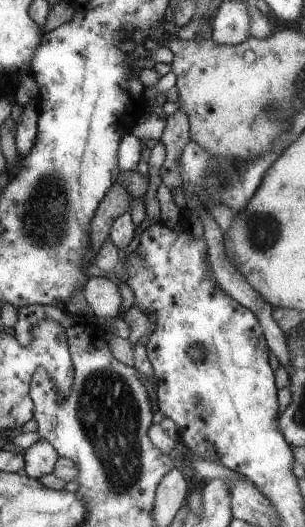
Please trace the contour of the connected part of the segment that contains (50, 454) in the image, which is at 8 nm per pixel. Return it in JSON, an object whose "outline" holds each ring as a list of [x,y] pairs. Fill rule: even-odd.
{"outline":[[[45,440],[35,441],[23,455],[24,473],[40,481],[45,475],[53,474],[60,458],[53,445]]]}

